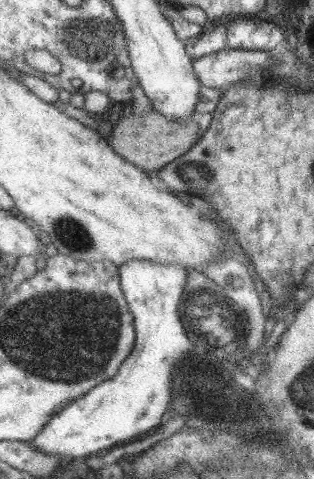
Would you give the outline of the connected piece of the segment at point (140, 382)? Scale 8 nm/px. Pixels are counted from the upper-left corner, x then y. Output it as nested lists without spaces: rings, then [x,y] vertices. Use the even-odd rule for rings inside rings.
[[[130,260],[118,266],[121,290],[127,308],[133,315],[134,344],[126,359],[119,365],[117,372],[110,378],[96,384],[85,394],[72,400],[57,412],[41,431],[28,444],[35,451],[51,456],[59,456],[62,463],[70,460],[84,460],[85,457],[101,454],[114,446],[127,442],[137,435],[145,435],[160,426],[167,415],[171,402],[171,370],[175,360],[187,350],[196,347],[193,338],[187,334],[179,320],[178,304],[187,280],[186,270],[179,264],[162,265],[145,260]]]

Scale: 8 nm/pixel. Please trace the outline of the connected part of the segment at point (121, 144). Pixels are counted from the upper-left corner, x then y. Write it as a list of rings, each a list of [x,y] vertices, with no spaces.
[[[153,109],[141,116],[119,117],[111,128],[112,131],[105,140],[113,152],[148,174],[163,168],[187,152],[198,141],[196,117],[189,117],[189,121],[179,123],[179,121],[165,119],[161,113]]]

